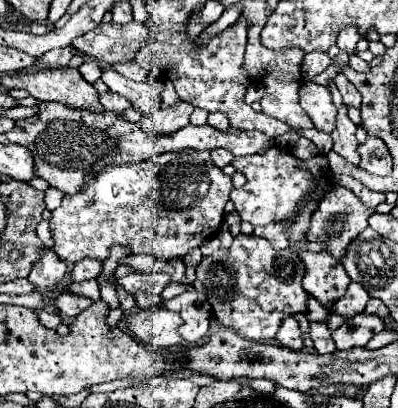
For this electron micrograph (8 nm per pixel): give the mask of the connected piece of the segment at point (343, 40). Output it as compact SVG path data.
M348 26L348 28L344 28L344 30L340 32L336 44L338 44L340 50L346 50L348 54L356 54L356 42L358 42L360 38L362 38L360 32L356 32L356 28Z

